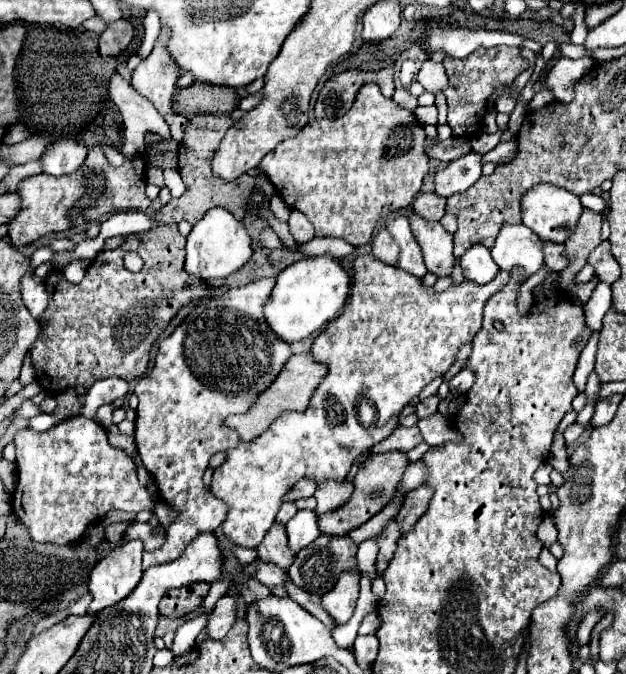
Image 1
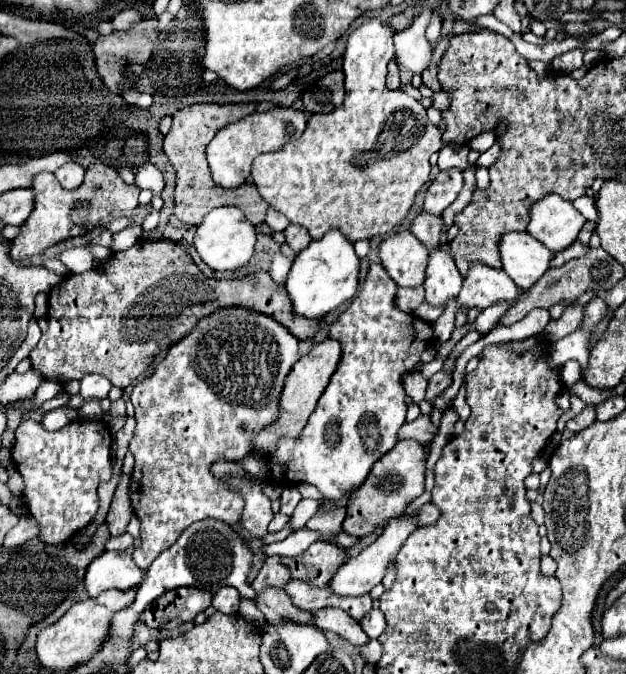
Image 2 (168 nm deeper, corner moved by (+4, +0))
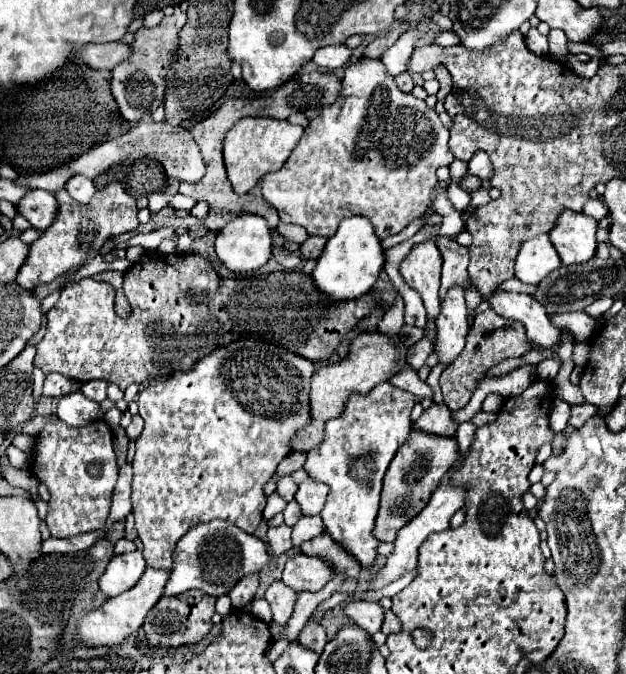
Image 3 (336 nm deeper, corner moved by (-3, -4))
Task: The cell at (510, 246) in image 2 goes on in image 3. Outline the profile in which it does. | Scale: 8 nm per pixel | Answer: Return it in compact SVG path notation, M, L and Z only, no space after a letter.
M539 235L521 245L515 263L515 277L523 283L537 285L551 271L561 267L561 259L549 241L549 235Z

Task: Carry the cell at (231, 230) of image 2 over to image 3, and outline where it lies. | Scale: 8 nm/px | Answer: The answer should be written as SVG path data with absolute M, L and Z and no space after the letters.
M237 215L217 233L217 239L215 239L217 257L223 261L223 265L229 271L235 271L235 273L249 273L263 267L271 259L271 249L273 249L271 229L267 221L259 215Z

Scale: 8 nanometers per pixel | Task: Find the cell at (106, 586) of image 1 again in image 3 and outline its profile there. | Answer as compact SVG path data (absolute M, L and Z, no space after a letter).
M131 551L115 555L107 565L107 571L99 579L99 587L107 597L117 597L119 593L131 589L145 571L145 559L141 551Z

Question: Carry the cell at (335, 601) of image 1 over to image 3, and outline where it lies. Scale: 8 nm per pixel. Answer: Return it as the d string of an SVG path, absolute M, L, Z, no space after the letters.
M441 483L441 485L435 489L435 493L431 495L431 501L427 503L427 507L425 507L411 523L407 523L407 525L399 531L399 535L397 535L397 539L395 539L395 551L389 555L387 565L385 565L385 567L377 573L377 577L371 581L371 587L373 587L373 589L381 589L381 587L389 585L391 581L399 579L401 575L405 575L405 573L409 573L409 571L413 571L413 569L417 567L417 555L419 555L421 543L423 543L431 533L449 529L449 521L451 521L453 513L459 511L459 509L465 505L465 493L467 493L467 485L453 485L453 483Z

